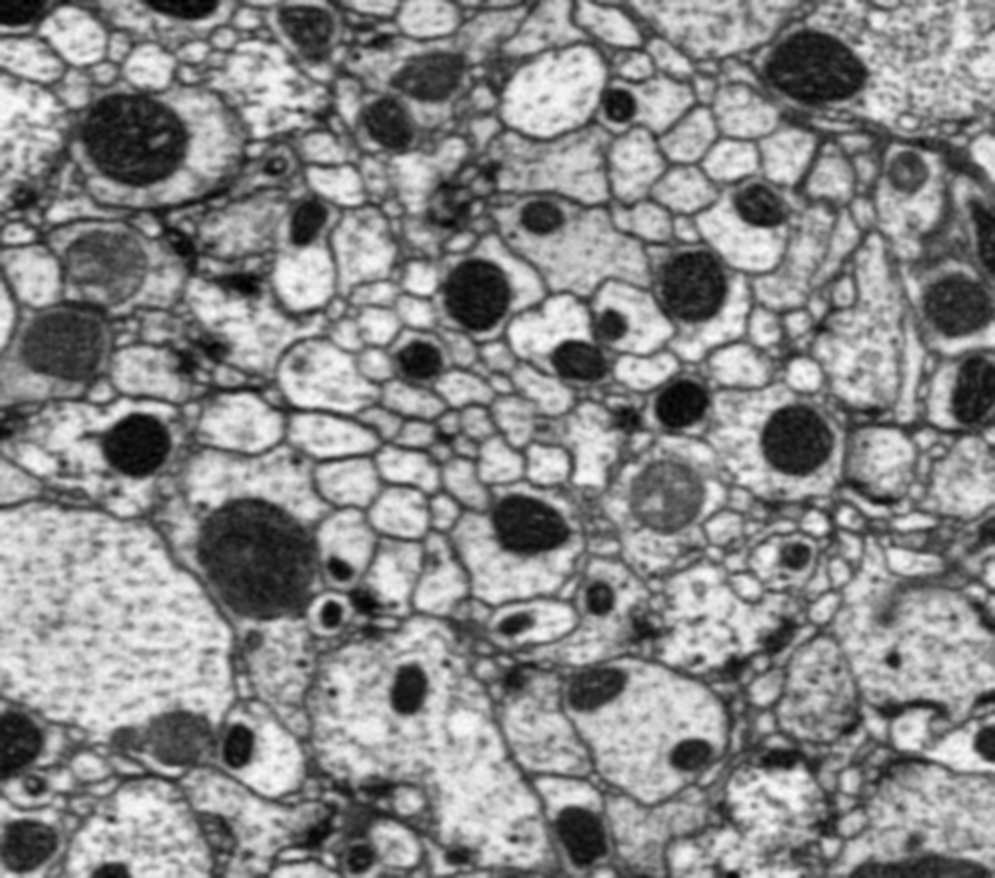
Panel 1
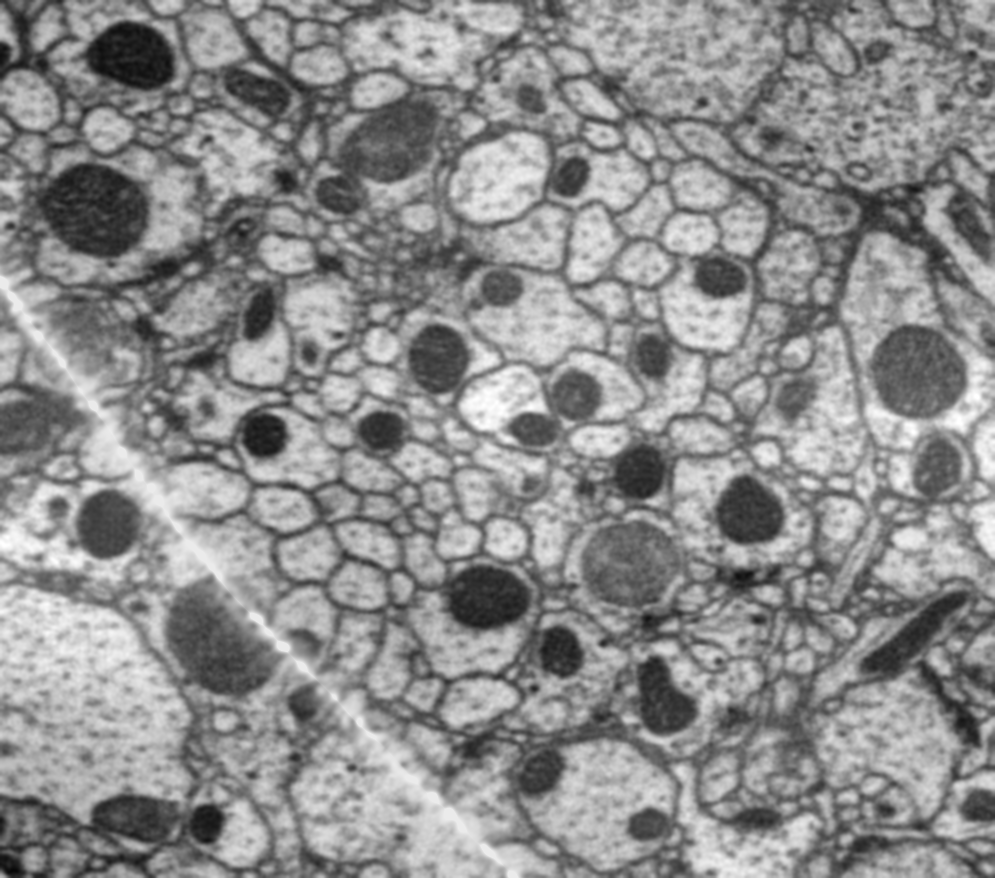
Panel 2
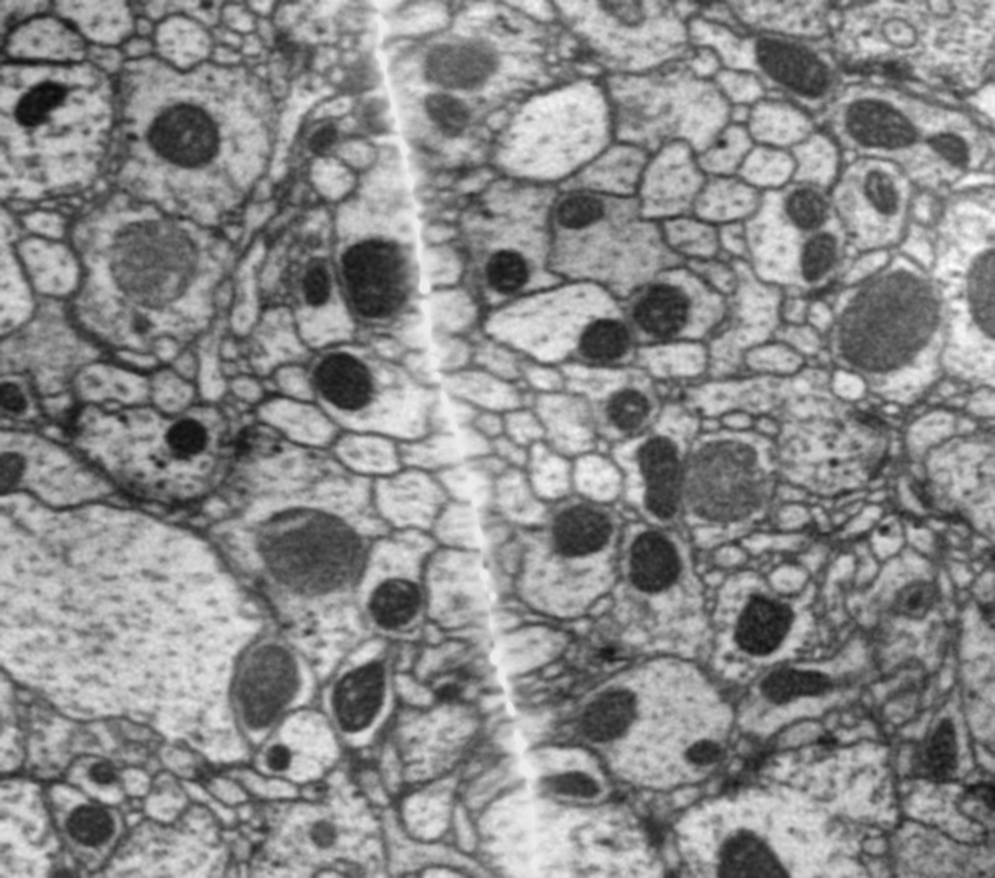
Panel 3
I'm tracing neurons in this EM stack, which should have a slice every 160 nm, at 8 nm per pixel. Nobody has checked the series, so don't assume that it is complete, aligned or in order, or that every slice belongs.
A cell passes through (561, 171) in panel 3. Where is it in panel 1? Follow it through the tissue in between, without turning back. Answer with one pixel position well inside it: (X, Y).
(558, 92)

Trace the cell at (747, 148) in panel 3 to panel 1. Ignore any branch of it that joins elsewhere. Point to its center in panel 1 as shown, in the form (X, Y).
(687, 144)

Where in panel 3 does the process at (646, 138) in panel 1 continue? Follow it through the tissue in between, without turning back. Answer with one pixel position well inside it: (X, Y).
(671, 181)

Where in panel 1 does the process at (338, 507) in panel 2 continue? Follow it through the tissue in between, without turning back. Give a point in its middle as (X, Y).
(387, 425)

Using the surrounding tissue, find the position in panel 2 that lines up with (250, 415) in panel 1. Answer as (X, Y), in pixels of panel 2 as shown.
(210, 483)

